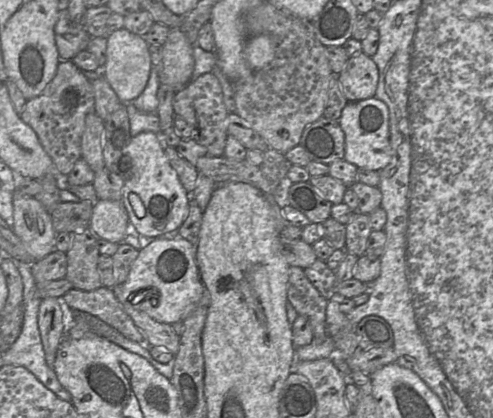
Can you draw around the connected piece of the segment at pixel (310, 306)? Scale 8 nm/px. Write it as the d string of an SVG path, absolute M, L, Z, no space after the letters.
M289 267L287 301L291 303L298 315L308 318L313 338L327 337L326 307L328 300L312 285L304 269L300 267Z

